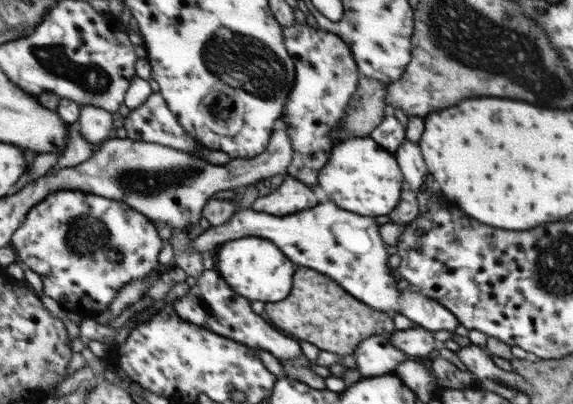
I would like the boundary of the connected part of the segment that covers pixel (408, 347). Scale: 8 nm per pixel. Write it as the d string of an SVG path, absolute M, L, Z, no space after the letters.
M411 327L399 332L393 332L391 342L397 349L403 351L407 358L417 356L434 356L435 337L430 330L423 327Z

